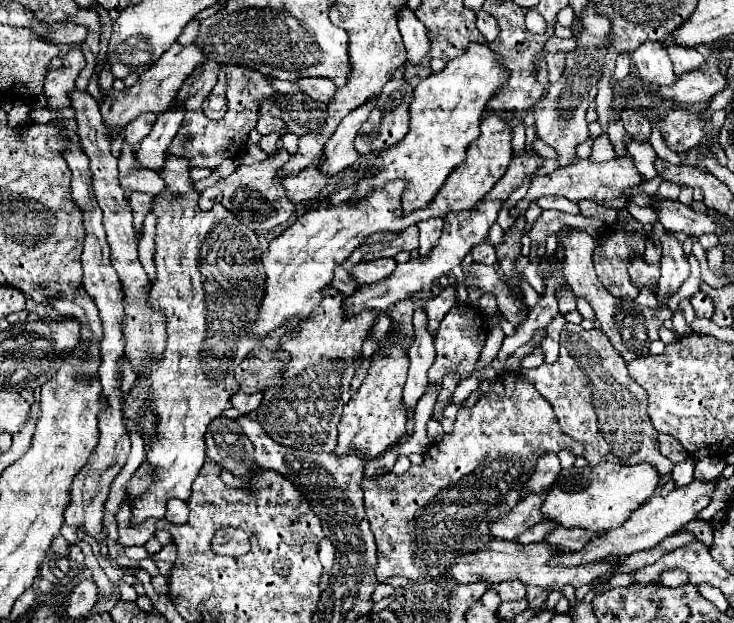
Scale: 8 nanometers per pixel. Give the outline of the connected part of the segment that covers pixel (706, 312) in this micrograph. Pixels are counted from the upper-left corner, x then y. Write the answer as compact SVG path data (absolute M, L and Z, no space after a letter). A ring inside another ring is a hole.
M703 292L693 294L691 304L693 304L693 310L695 310L695 314L699 318L711 318L711 314L713 314L713 302Z

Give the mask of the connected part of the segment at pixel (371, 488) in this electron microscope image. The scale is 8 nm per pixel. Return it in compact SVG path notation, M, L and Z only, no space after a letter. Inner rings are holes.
M519 372L503 374L505 376L497 378L491 390L479 398L473 408L457 412L453 432L445 434L441 442L429 446L421 466L411 466L405 474L389 472L375 478L363 476L361 490L365 498L365 514L371 522L377 544L375 576L379 582L389 580L391 576L405 576L421 582L445 578L445 566L449 566L449 562L457 562L461 554L479 550L485 542L493 540L489 534L489 522L501 518L501 514L509 514L509 510L517 506L521 500L521 486L525 486L529 474L533 474L533 466L541 454L568 449L573 450L576 457L582 455L583 446L561 432L553 408L533 384Z

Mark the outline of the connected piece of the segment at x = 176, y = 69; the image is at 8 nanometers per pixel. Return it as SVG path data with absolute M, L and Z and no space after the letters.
M175 44L157 62L153 62L129 90L105 92L101 102L101 114L103 114L103 122L109 128L109 134L111 130L119 130L127 126L127 122L137 118L141 112L167 110L173 104L173 98L177 96L181 82L185 82L185 78L193 72L193 66L201 66L201 62L205 62L205 54L201 54L201 48L197 48L197 44L187 44L187 46Z

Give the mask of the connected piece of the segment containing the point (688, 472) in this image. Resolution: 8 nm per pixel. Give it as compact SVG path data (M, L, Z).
M687 458L681 464L675 464L671 472L671 480L675 482L675 486L685 486L689 480L693 480L693 466L695 466L693 458Z

